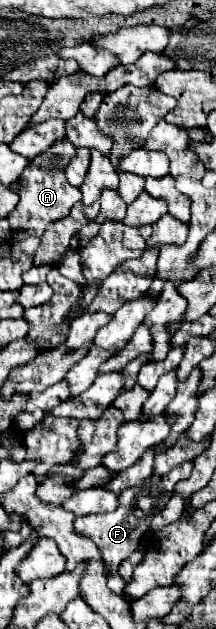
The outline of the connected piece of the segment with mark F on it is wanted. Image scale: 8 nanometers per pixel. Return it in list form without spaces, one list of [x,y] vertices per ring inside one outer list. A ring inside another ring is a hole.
[[[183,462],[177,468],[173,468],[171,472],[167,472],[165,476],[151,476],[147,480],[143,480],[145,486],[135,486],[135,488],[127,488],[121,492],[119,496],[119,508],[115,512],[109,514],[89,514],[89,516],[79,516],[75,520],[75,532],[83,532],[83,536],[91,538],[97,548],[101,550],[101,558],[105,562],[107,568],[107,586],[111,592],[121,594],[123,592],[123,578],[119,576],[117,568],[119,564],[137,550],[141,536],[149,530],[149,518],[155,516],[155,512],[159,512],[167,500],[171,498],[171,492],[175,490],[175,484],[179,480],[185,480],[193,470],[193,462]]]

